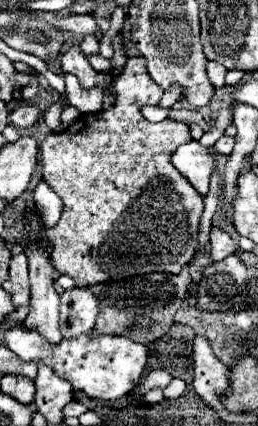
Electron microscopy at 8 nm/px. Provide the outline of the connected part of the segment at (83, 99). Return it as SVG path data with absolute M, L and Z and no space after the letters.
M67 74L67 100L83 114L97 113L102 109L103 90L98 87L85 90L79 86L73 74Z

